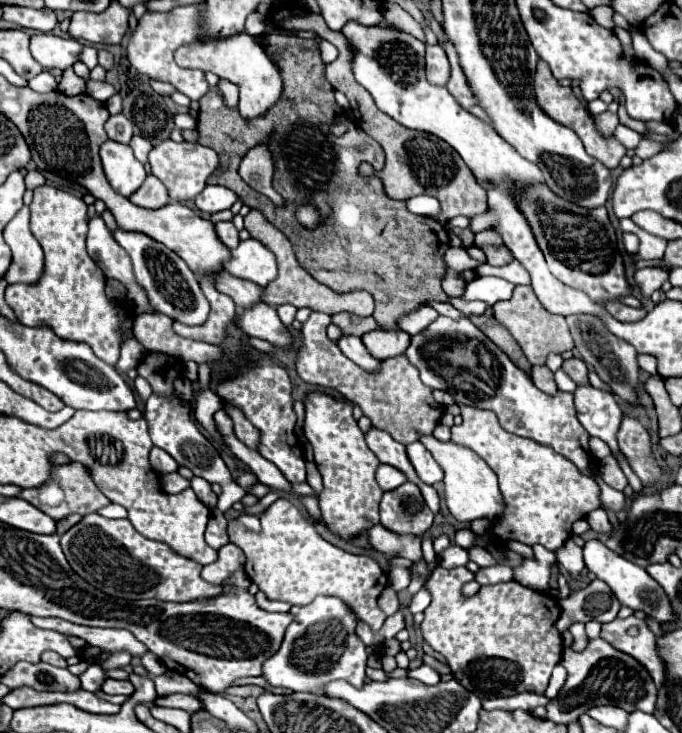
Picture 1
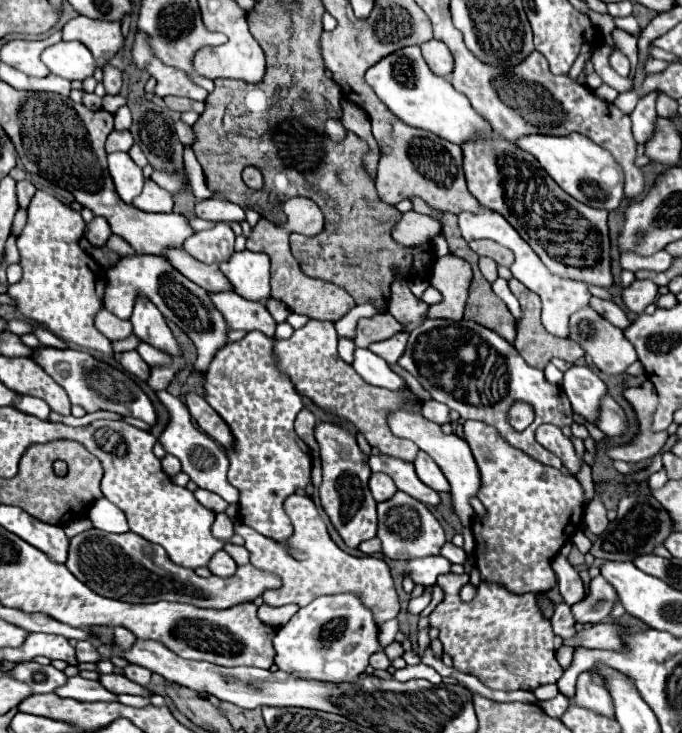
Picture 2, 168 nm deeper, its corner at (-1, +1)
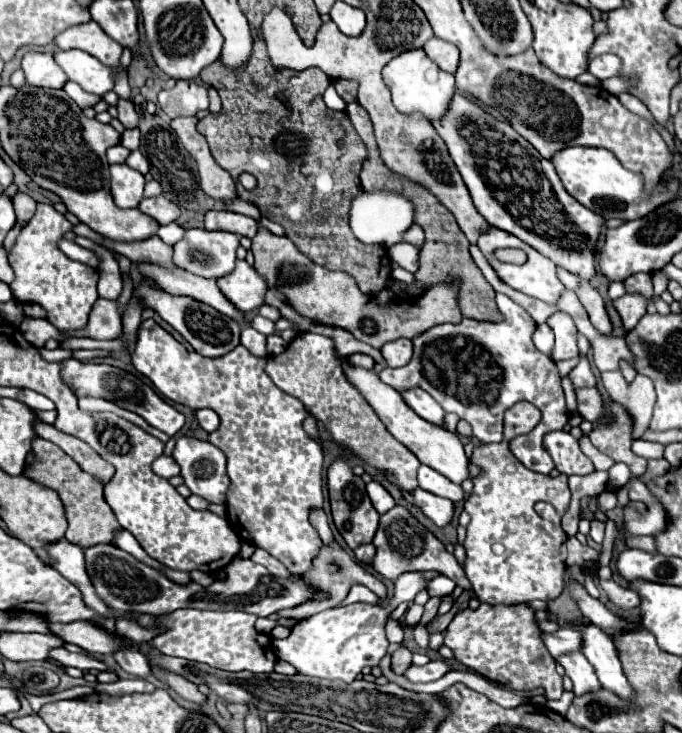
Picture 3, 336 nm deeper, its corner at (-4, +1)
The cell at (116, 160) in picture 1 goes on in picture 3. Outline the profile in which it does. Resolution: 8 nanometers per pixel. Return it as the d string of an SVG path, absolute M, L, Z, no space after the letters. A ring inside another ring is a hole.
M111 165L111 195L121 209L137 207L143 199L145 177L127 165Z

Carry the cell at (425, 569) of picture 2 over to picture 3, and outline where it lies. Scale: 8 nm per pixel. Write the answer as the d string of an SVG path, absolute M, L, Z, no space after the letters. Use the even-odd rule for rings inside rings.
M405 573L405 577L397 579L395 591L391 601L387 603L379 603L379 605L369 605L369 603L353 603L347 607L335 607L335 609L327 609L321 611L309 619L299 621L293 629L291 635L287 639L275 639L273 641L273 651L279 659L291 663L301 675L311 675L311 677L321 677L321 679L341 679L345 683L351 683L357 679L357 675L363 671L363 667L375 667L379 665L379 661L385 657L389 641L385 637L385 623L389 619L389 615L397 609L399 603L403 601L413 601L413 597L421 591L427 589L427 583L423 581L421 573Z

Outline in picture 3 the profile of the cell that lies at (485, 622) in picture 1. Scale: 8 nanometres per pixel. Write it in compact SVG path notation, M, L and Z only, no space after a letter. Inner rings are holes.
M481 603L477 611L465 609L455 615L445 631L445 645L455 653L455 659L485 679L509 687L513 691L545 689L545 699L559 699L563 679L555 671L555 659L549 657L535 623L535 611L527 605L489 605Z

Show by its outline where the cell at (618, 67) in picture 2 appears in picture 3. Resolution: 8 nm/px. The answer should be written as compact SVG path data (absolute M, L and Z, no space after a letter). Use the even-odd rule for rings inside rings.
M599 55L595 59L591 59L589 63L589 73L595 75L597 79L609 79L615 77L619 73L619 61L613 55Z

